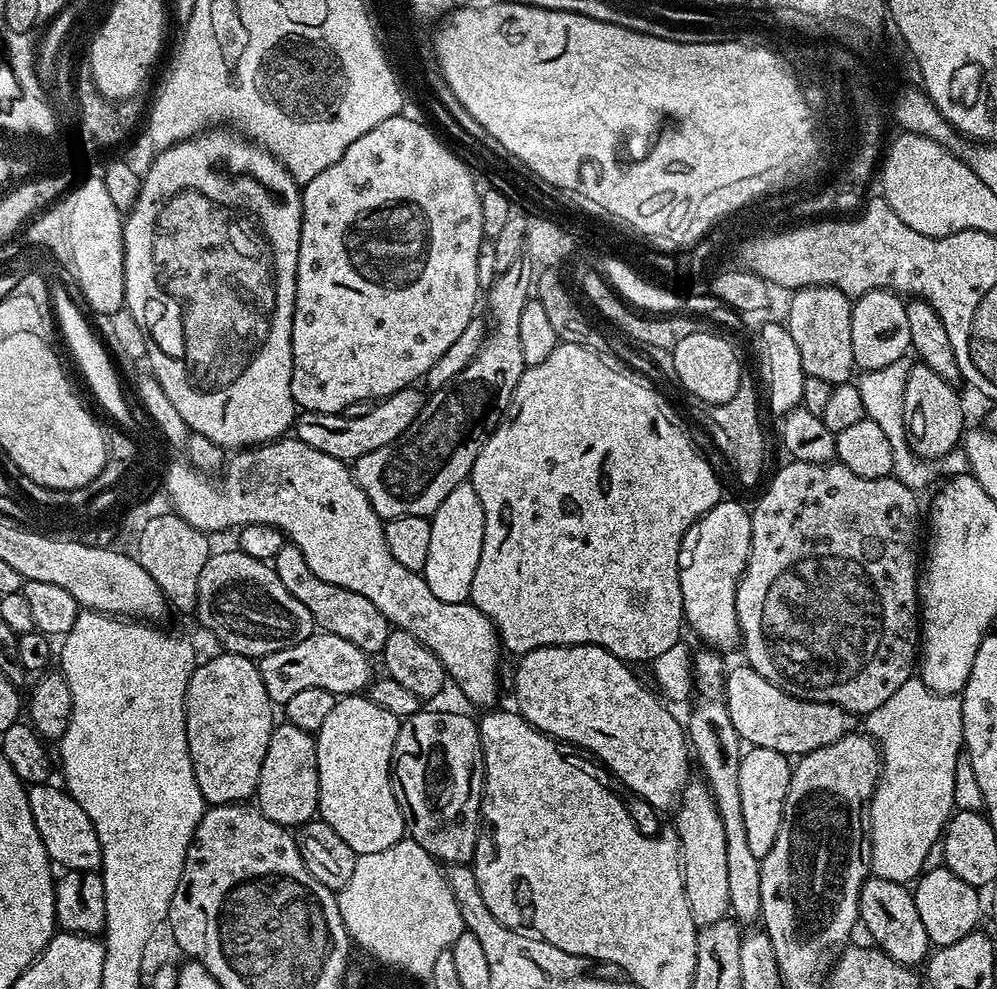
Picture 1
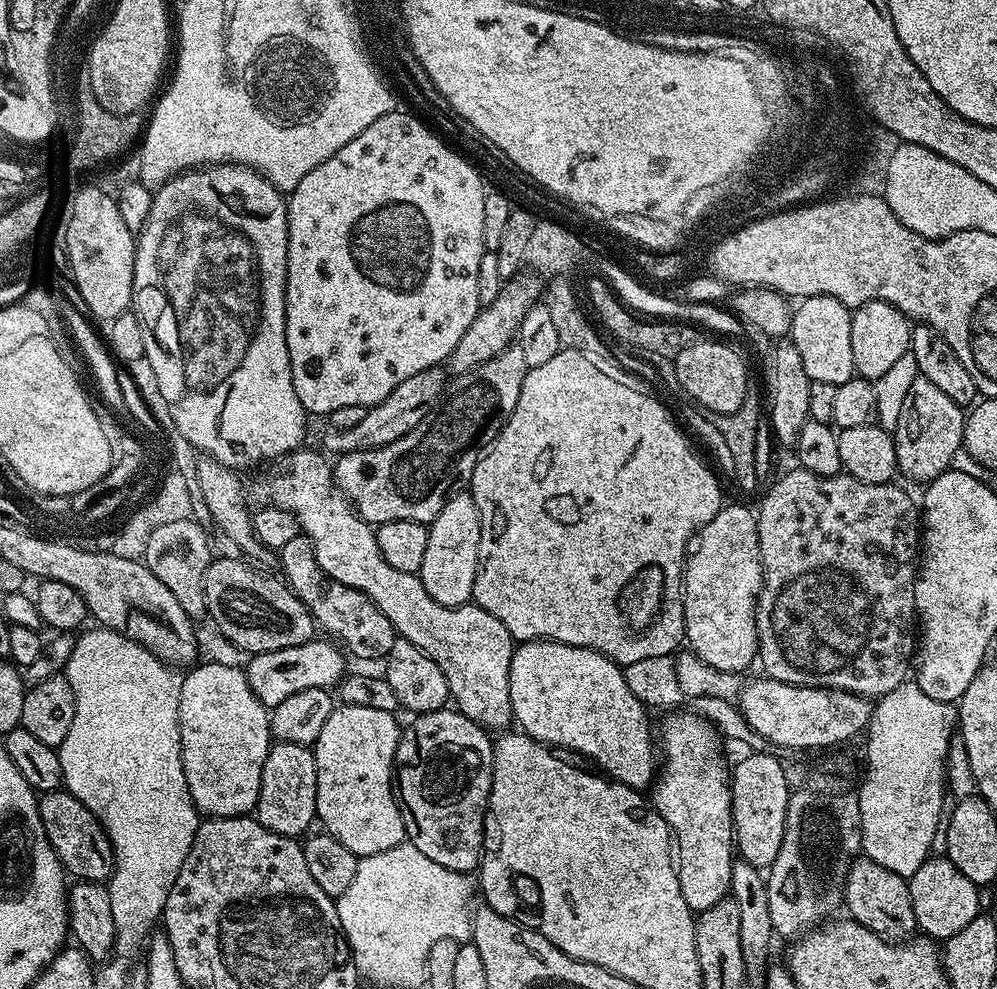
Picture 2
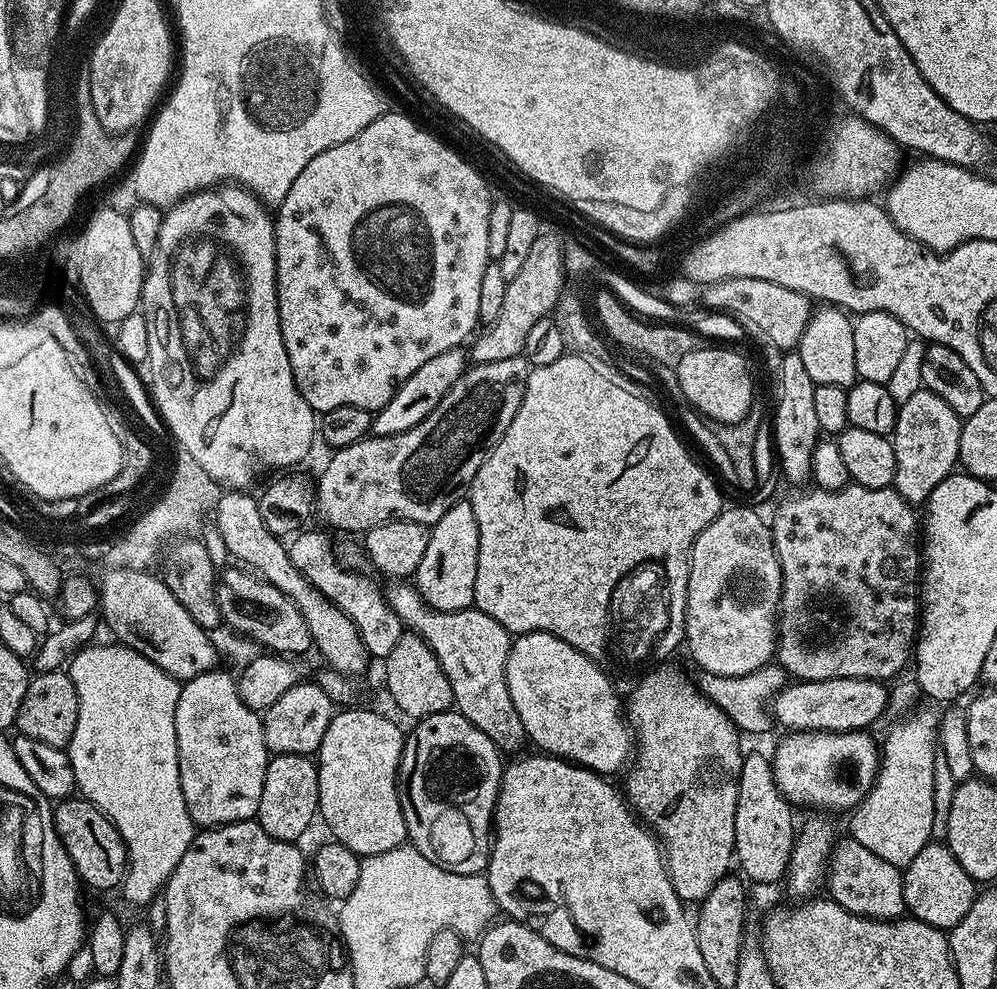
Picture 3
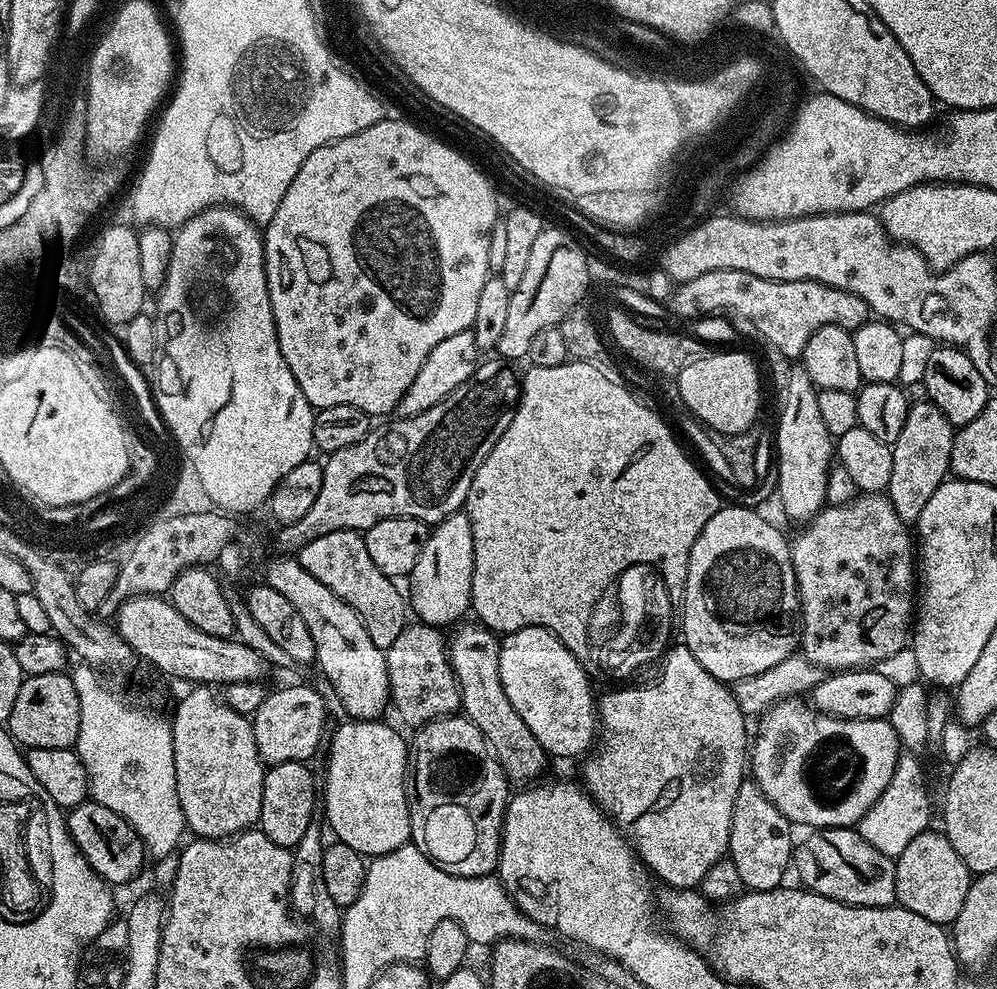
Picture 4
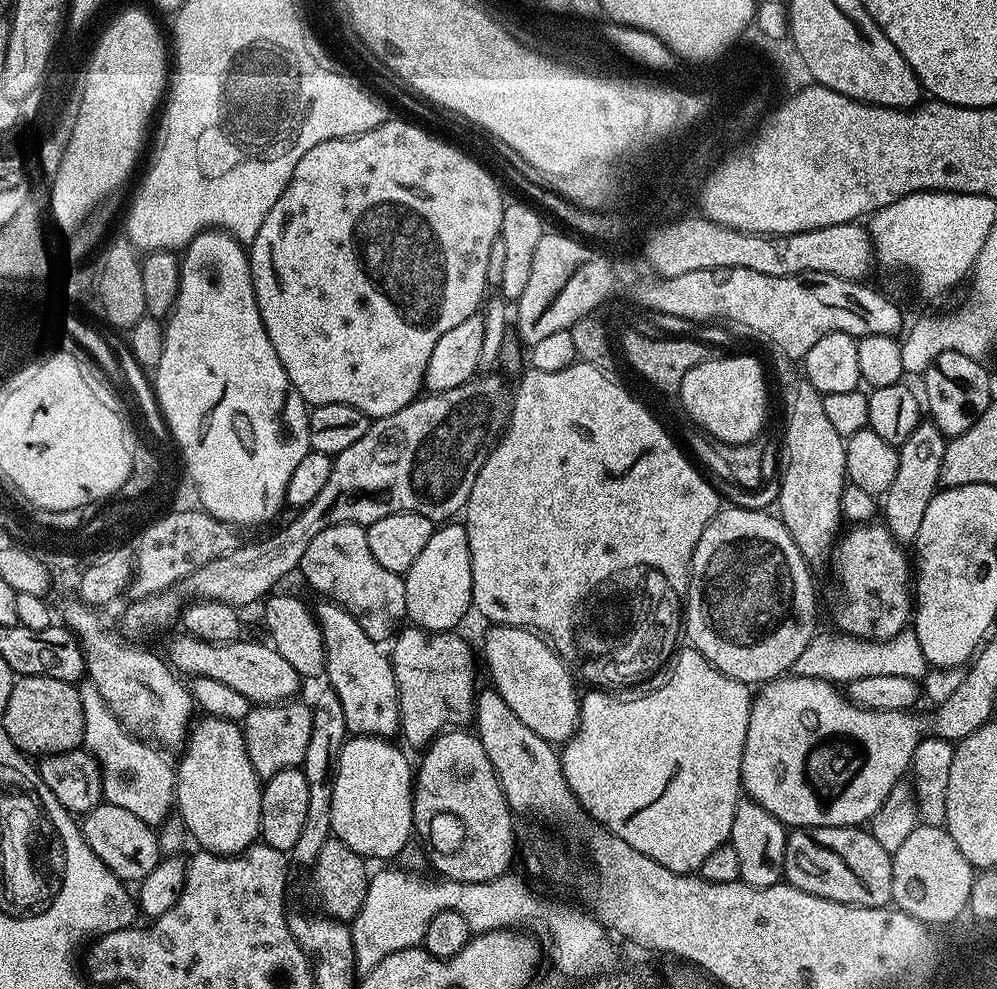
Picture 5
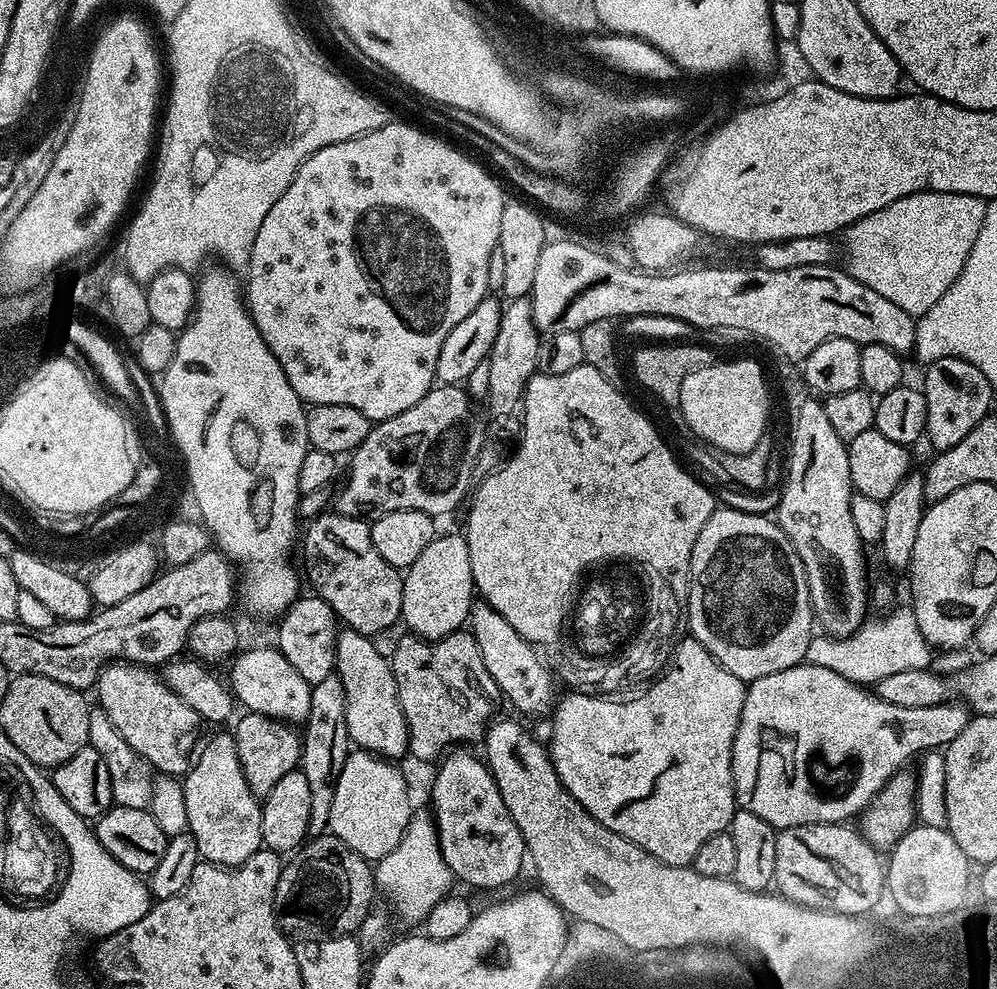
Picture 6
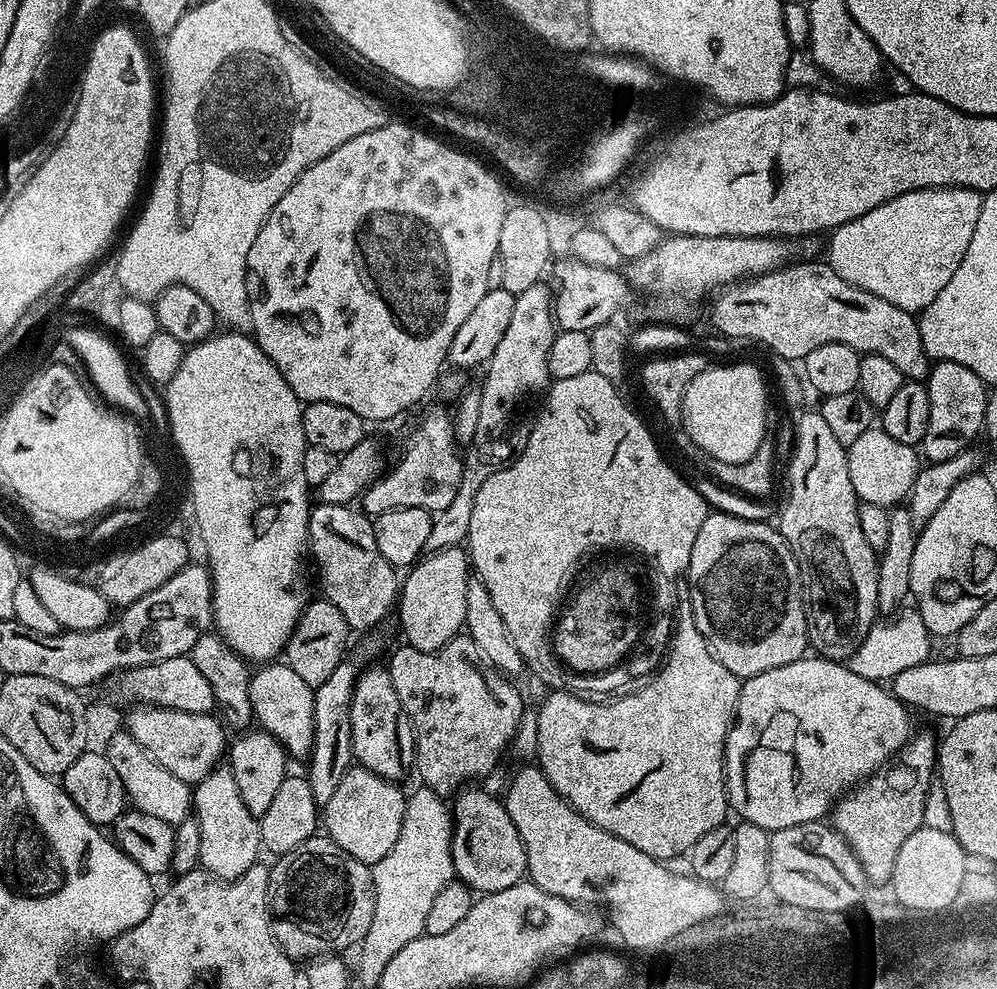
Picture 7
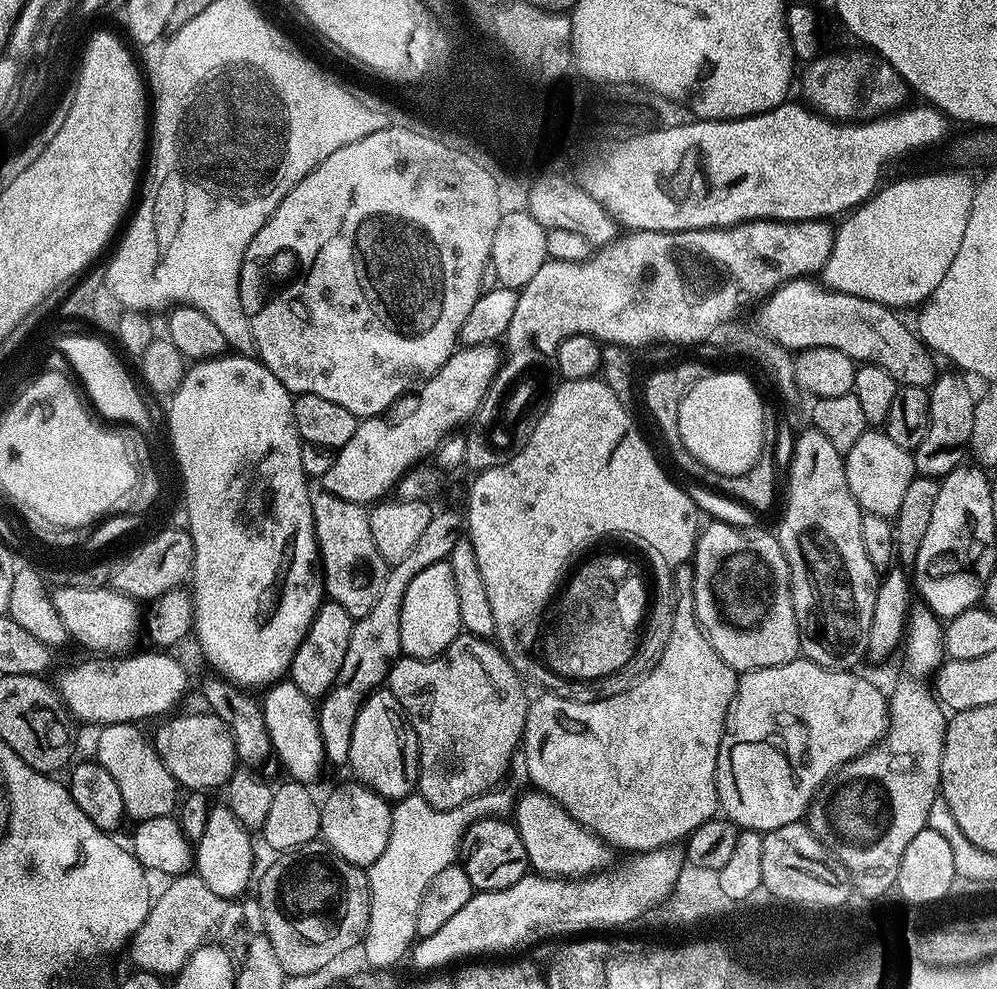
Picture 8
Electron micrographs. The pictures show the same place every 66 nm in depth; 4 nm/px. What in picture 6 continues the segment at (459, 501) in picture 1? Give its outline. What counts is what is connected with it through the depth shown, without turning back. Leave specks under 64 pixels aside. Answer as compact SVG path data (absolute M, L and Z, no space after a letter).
M437 535L428 551L412 564L410 574L404 576L402 624L408 627L405 629L413 636L421 636L424 640L441 640L452 632L461 631L462 626L469 623L471 596L474 596L474 585L468 561L467 535Z

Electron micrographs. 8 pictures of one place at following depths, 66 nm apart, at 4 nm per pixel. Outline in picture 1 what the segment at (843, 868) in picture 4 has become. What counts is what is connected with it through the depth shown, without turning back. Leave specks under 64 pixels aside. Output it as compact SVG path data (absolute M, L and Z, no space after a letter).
M875 874L869 875L860 887L859 923L868 927L871 943L879 947L894 962L909 966L923 965L930 955L930 941L922 918L918 918L915 895L905 885L890 882Z

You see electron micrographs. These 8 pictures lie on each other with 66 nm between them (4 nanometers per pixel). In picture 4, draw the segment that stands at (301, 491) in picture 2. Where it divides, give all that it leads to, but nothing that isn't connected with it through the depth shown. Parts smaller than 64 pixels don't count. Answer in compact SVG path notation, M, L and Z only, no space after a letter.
M471 622L465 628L457 627L456 633L450 636L448 657L460 683L460 706L463 715L482 730L484 737L492 748L497 762L502 766L509 781L536 782L541 779L544 767L550 763L550 757L543 746L530 734L526 722L522 722L518 710L510 706L510 698L506 698L506 690L502 690L502 674L498 672L498 654L500 640L497 633Z

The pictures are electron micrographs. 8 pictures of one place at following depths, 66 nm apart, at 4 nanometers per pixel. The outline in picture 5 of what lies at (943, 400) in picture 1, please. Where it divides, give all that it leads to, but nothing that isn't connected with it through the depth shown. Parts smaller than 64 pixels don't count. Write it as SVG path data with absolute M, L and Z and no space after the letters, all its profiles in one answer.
M921 422L914 434L910 434L910 438L899 445L898 474L894 474L894 482L890 482L882 497L882 523L902 546L911 545L918 538L926 506L930 506L930 498L934 498L941 487L940 471L947 445L948 440L942 430L931 422Z

